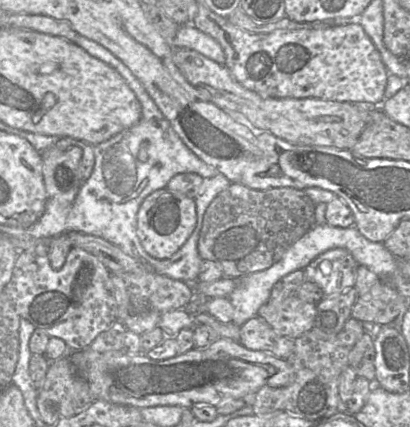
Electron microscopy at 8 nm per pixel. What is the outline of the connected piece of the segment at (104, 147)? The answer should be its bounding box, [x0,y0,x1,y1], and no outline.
[62,35,231,283]

